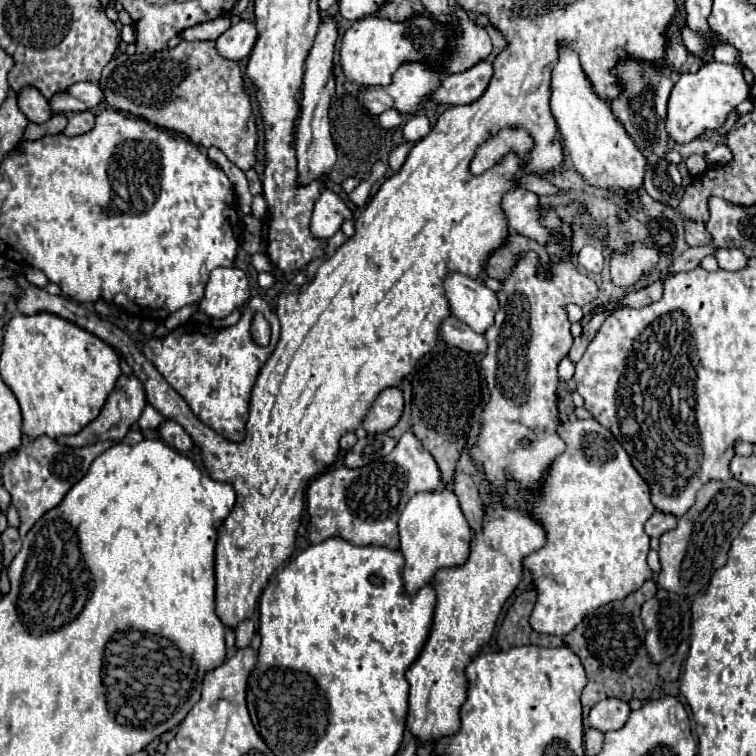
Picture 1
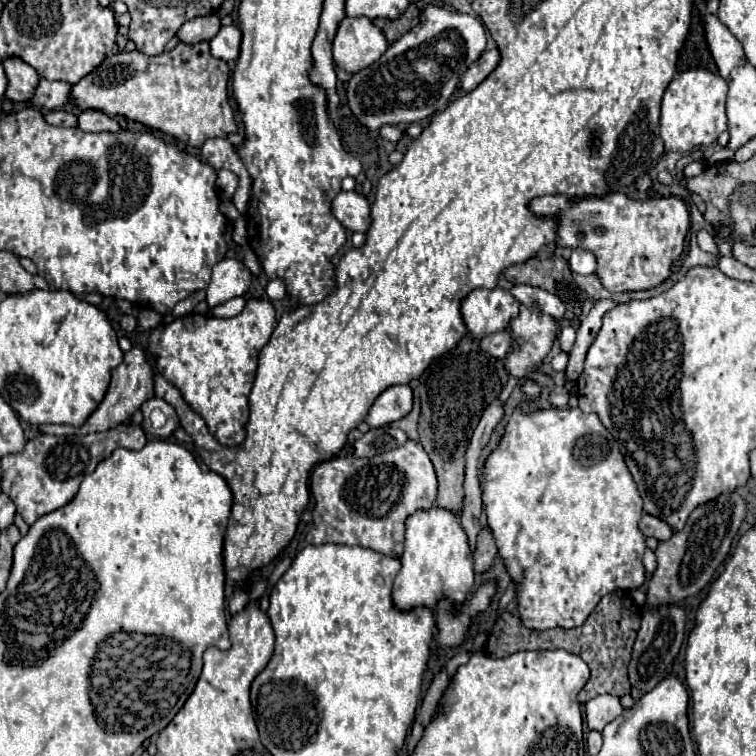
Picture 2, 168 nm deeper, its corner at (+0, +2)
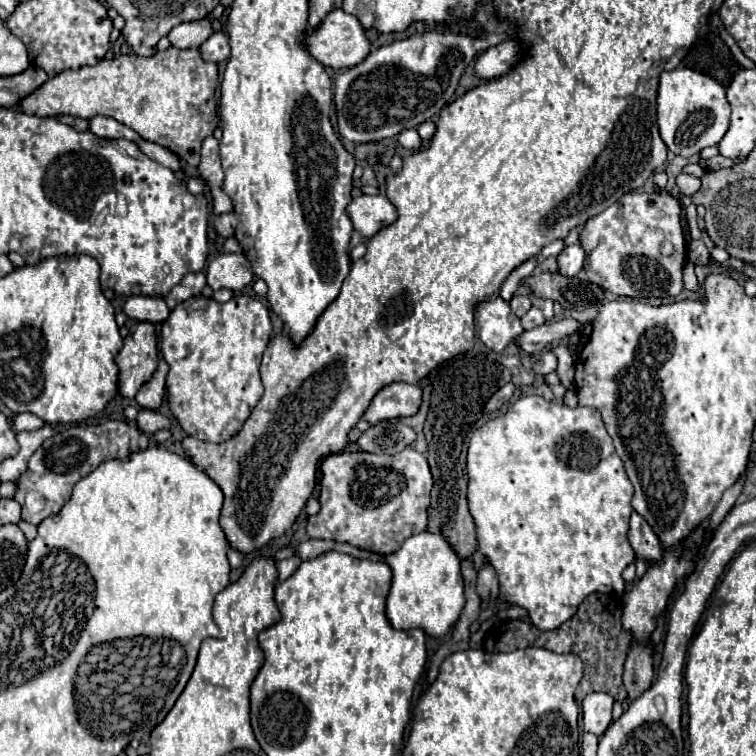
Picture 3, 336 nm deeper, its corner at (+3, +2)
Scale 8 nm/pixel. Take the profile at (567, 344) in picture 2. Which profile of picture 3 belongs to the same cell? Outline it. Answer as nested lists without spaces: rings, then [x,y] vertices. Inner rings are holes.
[[[556,345],[552,347],[556,351],[556,357],[558,357],[558,377],[560,377],[560,383],[566,387],[566,389],[572,389],[574,385],[574,359],[570,357],[568,349],[564,345]]]

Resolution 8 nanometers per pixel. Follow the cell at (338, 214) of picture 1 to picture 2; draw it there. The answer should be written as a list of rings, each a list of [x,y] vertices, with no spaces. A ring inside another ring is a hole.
[[[341,191],[331,203],[331,213],[349,231],[365,233],[371,225],[369,201],[355,191]]]

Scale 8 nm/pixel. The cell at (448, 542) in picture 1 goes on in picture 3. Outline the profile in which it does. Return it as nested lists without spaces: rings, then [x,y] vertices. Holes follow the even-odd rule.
[[[428,531],[408,537],[404,545],[384,557],[392,569],[392,587],[386,599],[386,617],[394,629],[422,629],[430,637],[444,637],[458,621],[464,609],[464,581],[460,573],[460,559],[440,535]]]

